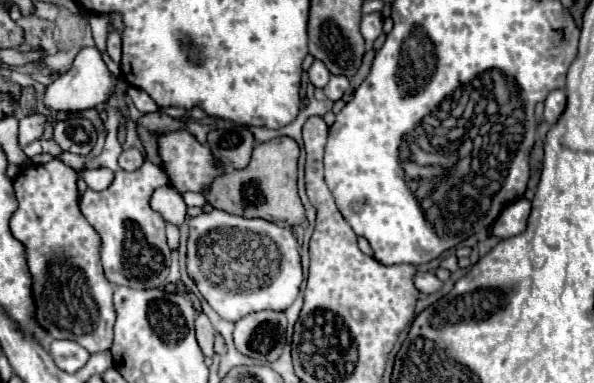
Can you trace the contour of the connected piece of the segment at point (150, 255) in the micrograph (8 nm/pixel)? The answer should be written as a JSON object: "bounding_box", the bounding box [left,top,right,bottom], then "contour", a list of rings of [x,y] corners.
{"bounding_box":[80,160,170,290],"contour":[[[146,160],[142,164],[142,168],[138,168],[134,172],[124,172],[124,170],[114,172],[114,180],[106,190],[102,190],[102,192],[86,190],[86,194],[82,196],[80,210],[82,210],[84,218],[88,220],[88,224],[98,232],[98,236],[102,240],[100,258],[102,258],[104,276],[108,282],[112,282],[116,286],[128,286],[134,290],[164,286],[168,270],[170,270],[170,248],[166,244],[166,222],[162,220],[162,216],[158,212],[154,212],[150,208],[148,200],[150,200],[150,194],[158,186],[164,186],[166,182],[168,182],[168,178],[166,178],[164,170],[156,164],[152,164],[150,160]]]}

